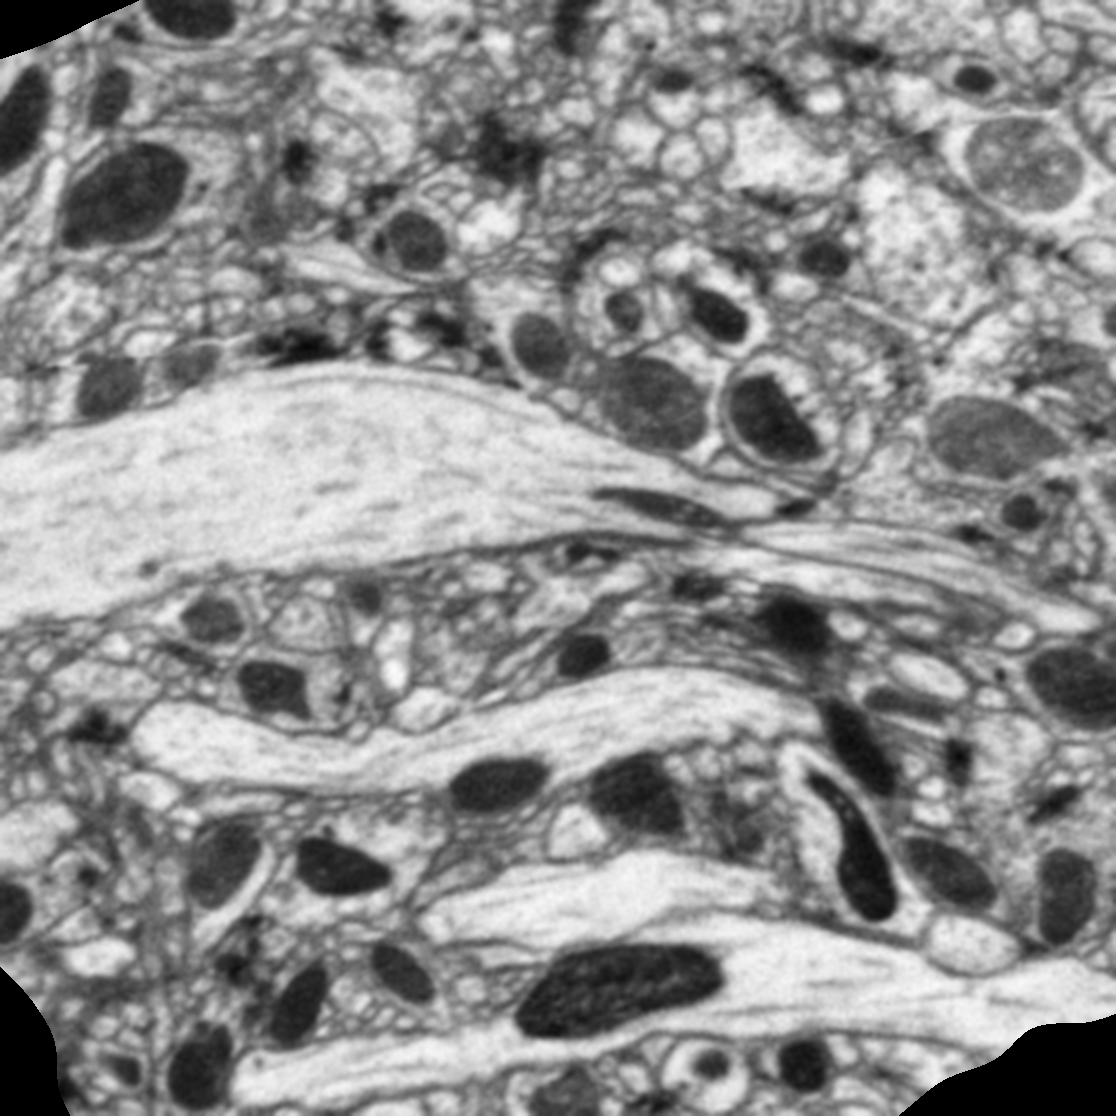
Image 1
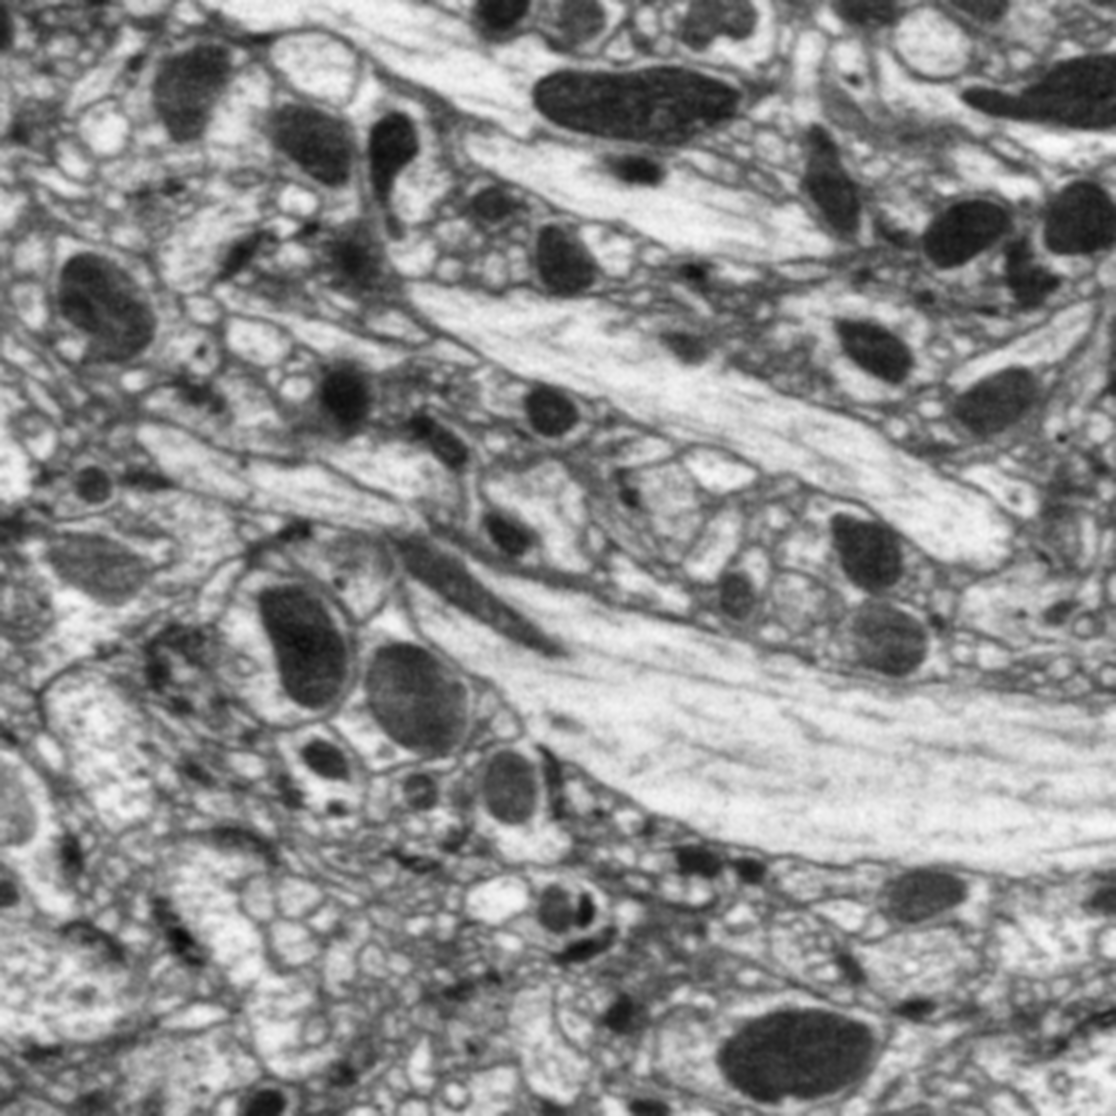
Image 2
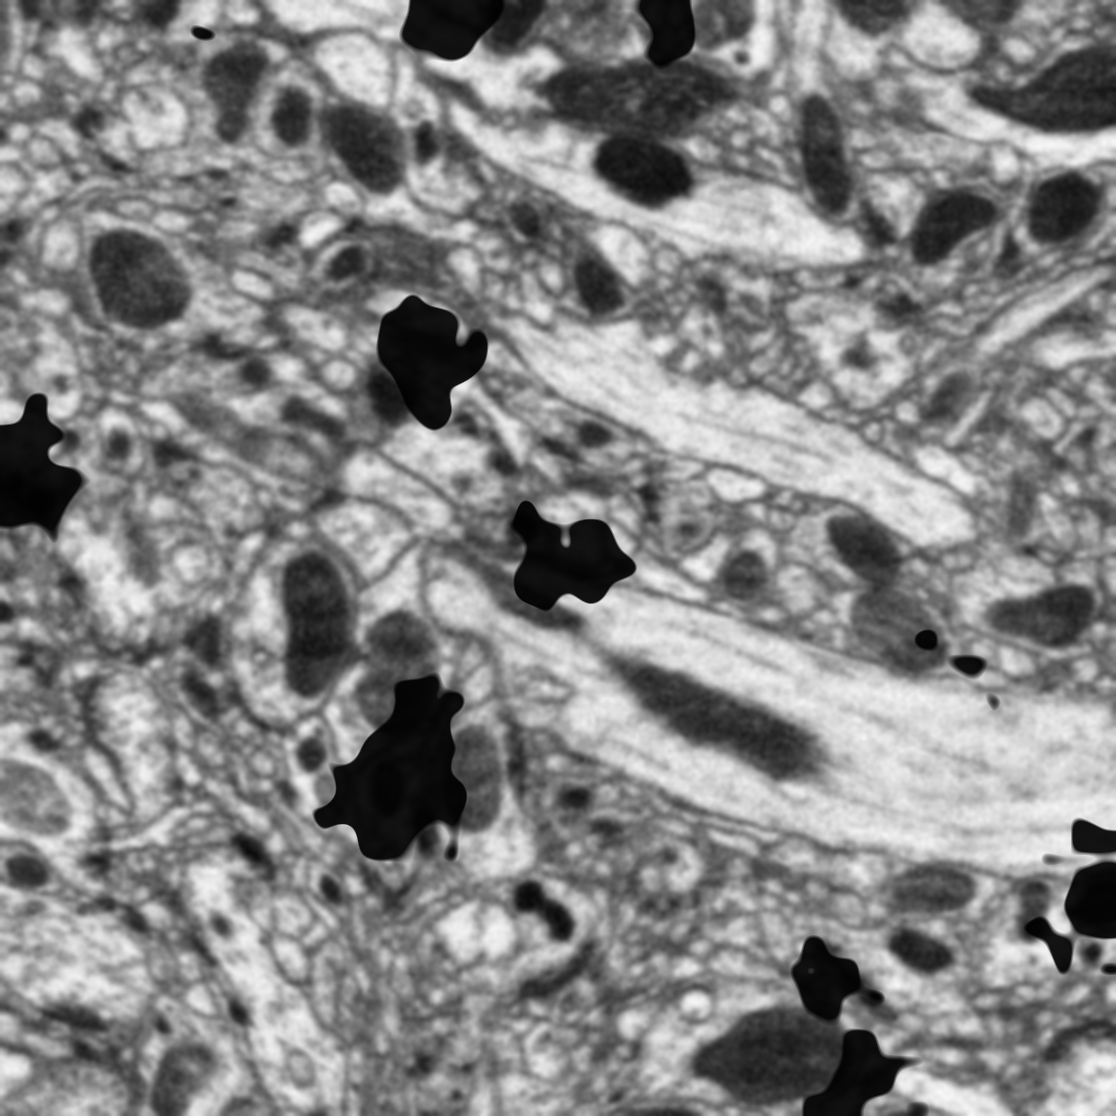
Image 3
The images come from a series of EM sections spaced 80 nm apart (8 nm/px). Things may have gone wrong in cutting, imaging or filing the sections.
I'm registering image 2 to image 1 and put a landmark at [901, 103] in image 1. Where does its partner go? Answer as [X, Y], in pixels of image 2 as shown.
[69, 887]

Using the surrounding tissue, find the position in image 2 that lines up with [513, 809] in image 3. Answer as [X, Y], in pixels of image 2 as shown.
[545, 818]

